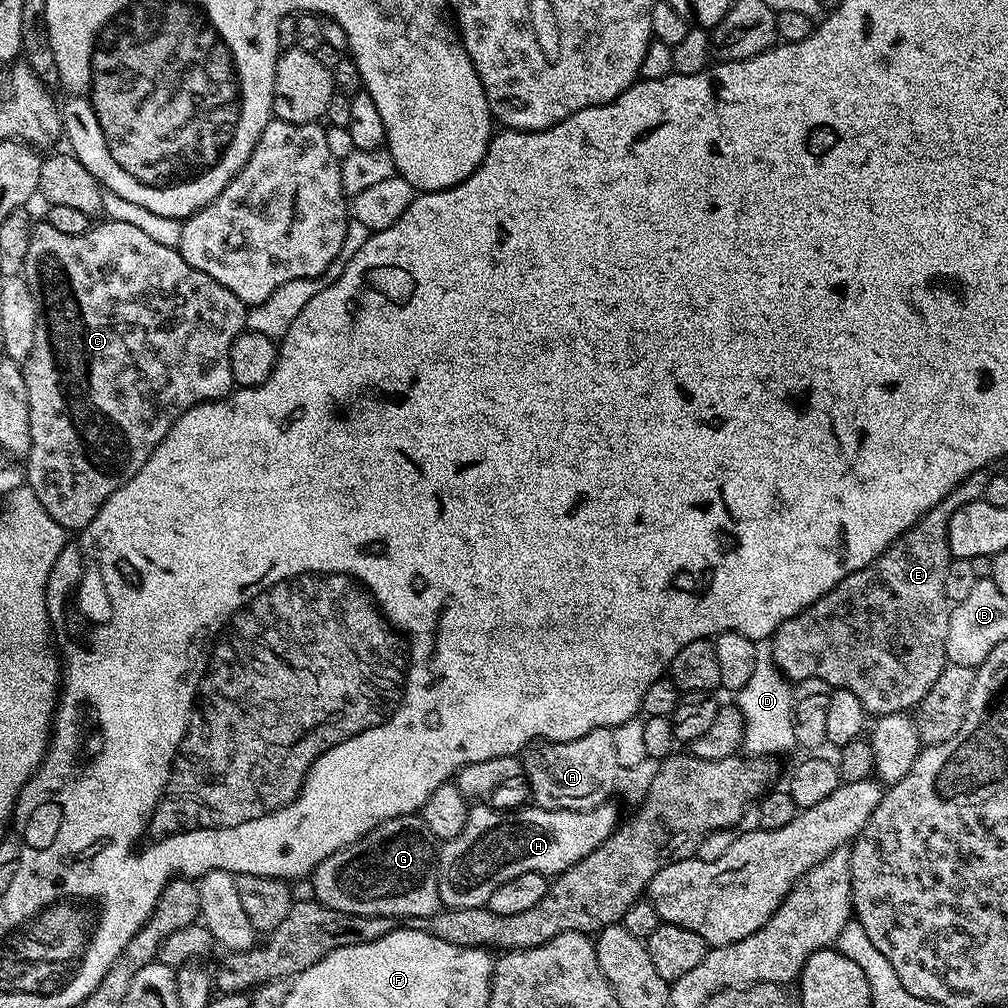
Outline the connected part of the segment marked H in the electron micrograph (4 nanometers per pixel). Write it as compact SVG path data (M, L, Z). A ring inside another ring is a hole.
M476 802L468 809L466 826L458 838L439 845L436 857L436 885L444 908L483 908L490 894L502 882L518 874L537 872L555 878L570 866L582 862L612 837L618 827L612 802L590 810L550 810L520 808L517 812L499 812Z

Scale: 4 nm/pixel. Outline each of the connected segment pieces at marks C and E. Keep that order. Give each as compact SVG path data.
M105 219L104 224L89 227L86 234L62 234L54 230L46 222L33 223L30 234L30 250L26 250L23 278L30 286L34 298L38 302L38 330L34 330L34 348L30 350L28 359L23 361L26 390L30 393L30 454L26 458L28 464L27 487L34 490L38 502L66 530L79 530L94 522L94 514L154 454L158 442L166 438L166 434L174 426L174 422L186 410L195 404L205 404L207 400L223 400L233 391L232 371L230 370L230 346L234 338L245 331L246 306L222 282L214 282L210 274L202 274L202 270L194 270L182 258L179 247L171 248L154 242L145 231L130 226L127 222Z
M981 470L962 478L938 506L931 508L913 528L900 535L874 562L842 578L834 590L822 594L822 598L778 626L770 640L772 658L789 681L818 678L833 690L850 690L862 702L865 713L872 715L873 712L876 718L908 712L926 698L948 663L946 634L950 601L946 598L946 566L950 566L954 558L948 545L948 523L954 510L984 499L988 477L989 473Z

